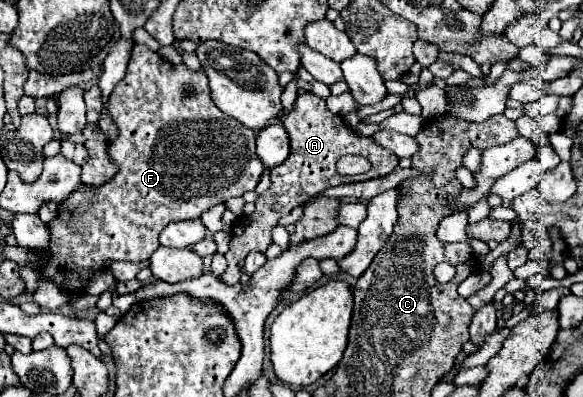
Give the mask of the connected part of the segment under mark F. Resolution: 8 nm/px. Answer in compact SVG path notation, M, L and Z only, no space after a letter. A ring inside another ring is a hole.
M133 45L133 51L131 51L131 61L129 61L129 67L127 67L127 75L125 79L113 89L113 93L109 95L109 101L107 101L107 111L113 119L113 123L117 123L117 139L115 143L109 143L107 145L107 155L109 159L117 165L117 173L111 181L103 183L103 185L85 185L81 183L79 189L75 189L61 205L59 205L59 211L57 211L57 217L53 221L47 223L49 227L49 233L51 233L51 239L49 239L49 245L45 249L35 249L33 253L37 255L37 263L33 265L19 265L19 277L21 281L25 283L25 293L27 295L33 295L39 287L41 281L51 281L55 285L59 285L67 295L81 295L87 287L87 283L101 271L107 269L107 263L109 261L145 261L151 257L151 253L157 249L159 245L159 233L167 227L167 223L171 221L185 221L185 219L199 219L201 213L205 213L207 209L211 209L213 205L217 203L225 203L227 199L231 197L241 197L245 191L249 189L255 189L255 185L259 183L259 177L263 173L263 163L257 159L257 153L255 153L255 133L237 123L233 117L225 115L221 109L215 107L215 103L211 101L209 97L209 87L207 87L207 77L203 71L191 71L187 69L183 63L181 65L173 65L169 61L165 61L163 57L159 57L155 51L151 51L147 45Z

